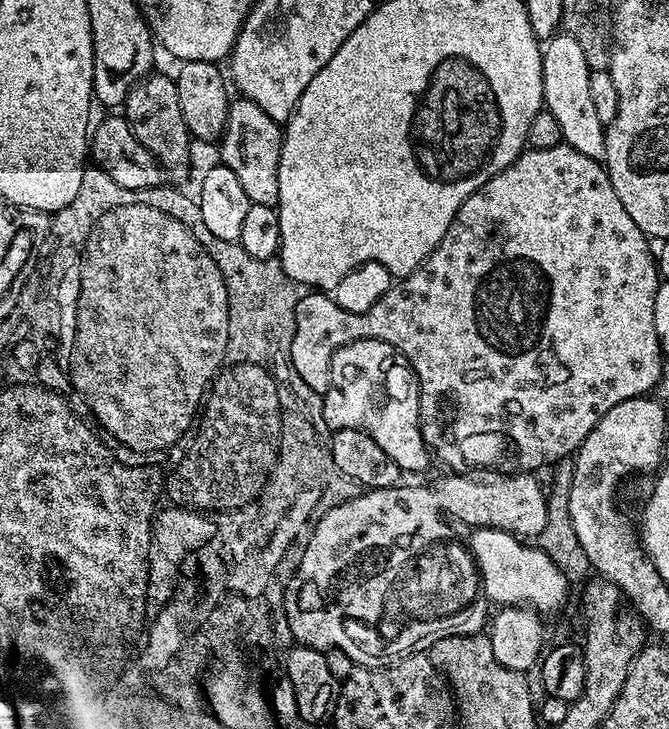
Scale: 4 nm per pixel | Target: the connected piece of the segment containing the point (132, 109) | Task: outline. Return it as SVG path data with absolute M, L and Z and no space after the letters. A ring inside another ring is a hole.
M149 74L138 81L128 92L122 105L123 115L134 130L138 142L146 146L164 165L165 169L184 168L192 152L194 137L188 131L186 118L182 114L182 102L178 98L175 79L170 75Z

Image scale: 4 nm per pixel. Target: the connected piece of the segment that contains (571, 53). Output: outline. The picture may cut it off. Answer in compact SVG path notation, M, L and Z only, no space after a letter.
M559 33L547 41L544 54L544 102L546 111L558 118L561 139L595 160L603 161L605 156L606 126L595 109L591 97L590 78L592 71L586 62L585 51L569 35Z

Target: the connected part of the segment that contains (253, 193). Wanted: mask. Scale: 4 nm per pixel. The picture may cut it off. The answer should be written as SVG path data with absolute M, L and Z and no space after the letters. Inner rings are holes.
M236 98L228 107L228 125L219 141L219 159L238 174L238 180L248 192L248 199L257 204L272 204L280 191L280 151L282 128L266 110L253 100Z

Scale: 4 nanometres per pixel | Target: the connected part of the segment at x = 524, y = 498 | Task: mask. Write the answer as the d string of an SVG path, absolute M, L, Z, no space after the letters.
M464 470L461 476L443 477L440 500L448 508L448 517L461 520L478 530L497 528L519 538L536 538L547 526L550 511L546 488L532 474L505 474L499 470Z

